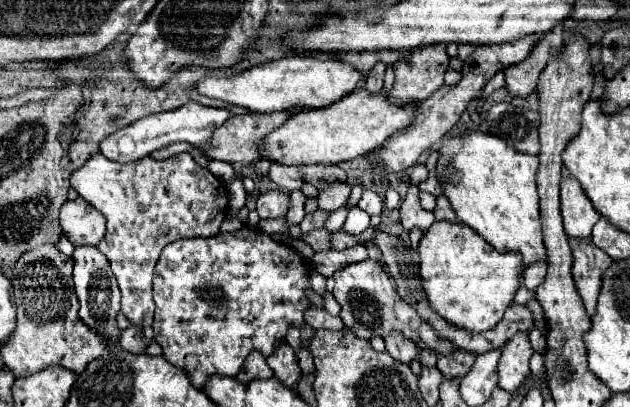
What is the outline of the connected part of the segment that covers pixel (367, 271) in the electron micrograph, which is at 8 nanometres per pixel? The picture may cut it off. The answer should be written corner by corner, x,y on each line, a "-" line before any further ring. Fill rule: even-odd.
364,260
358,264
350,264
350,266
334,272
334,280
336,280
336,288
332,294
334,294
336,302
342,306
340,318
356,336
370,340
374,336
386,338
392,332
400,332
408,340
412,340
420,350
428,348
442,356
458,350
458,346
454,346
450,340
444,340
424,318
418,316
418,312
410,304
406,304
400,298
400,294
396,292
396,286
392,284
392,280
388,278
388,274
384,270
380,274
380,266
376,262

